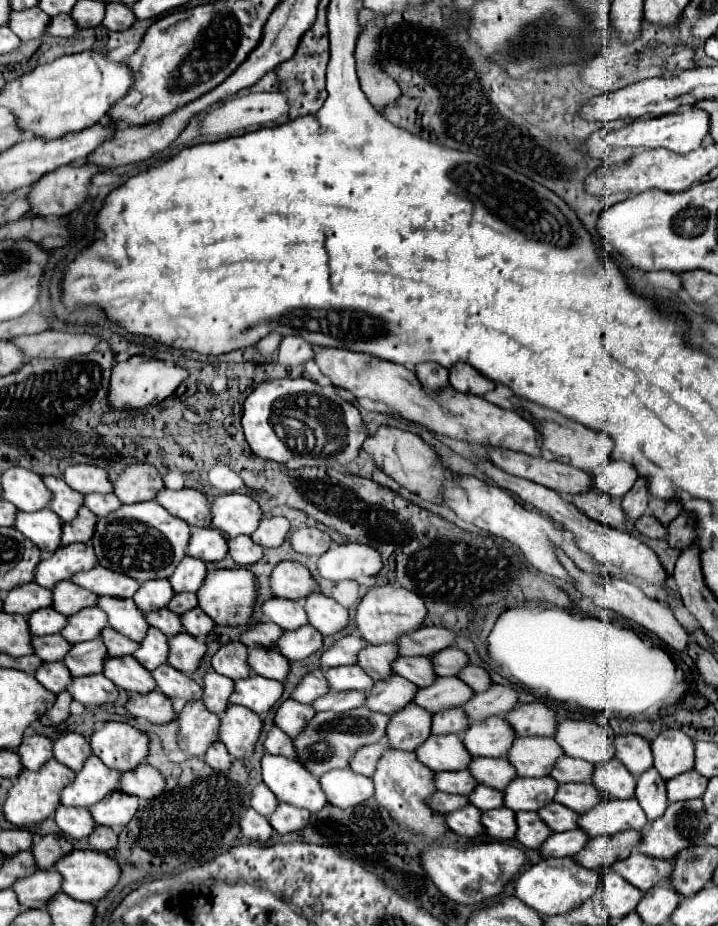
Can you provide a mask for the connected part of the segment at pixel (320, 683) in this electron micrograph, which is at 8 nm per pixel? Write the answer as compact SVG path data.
M316 669L316 671L306 673L306 675L298 681L298 685L292 689L290 697L292 697L294 701L300 701L300 703L312 703L312 701L314 701L316 697L320 697L320 693L324 693L324 691L328 691L328 685L326 685L326 681L324 681L324 673L322 673L320 669Z

